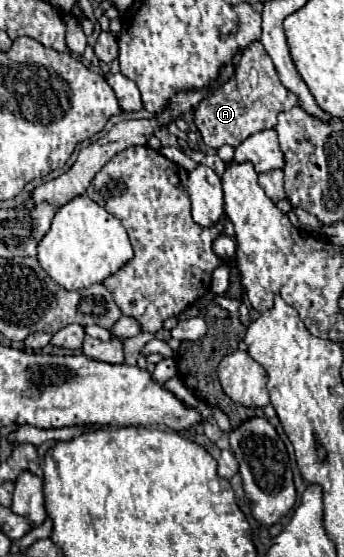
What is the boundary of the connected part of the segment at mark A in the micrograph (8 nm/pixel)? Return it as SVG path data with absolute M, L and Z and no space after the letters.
M253 41L241 55L237 71L231 79L221 83L209 99L203 99L195 109L195 125L201 131L201 137L207 147L219 149L223 145L237 147L249 135L265 129L273 129L277 125L277 113L287 111L299 103L297 95L283 87L273 61L269 59L261 41Z

